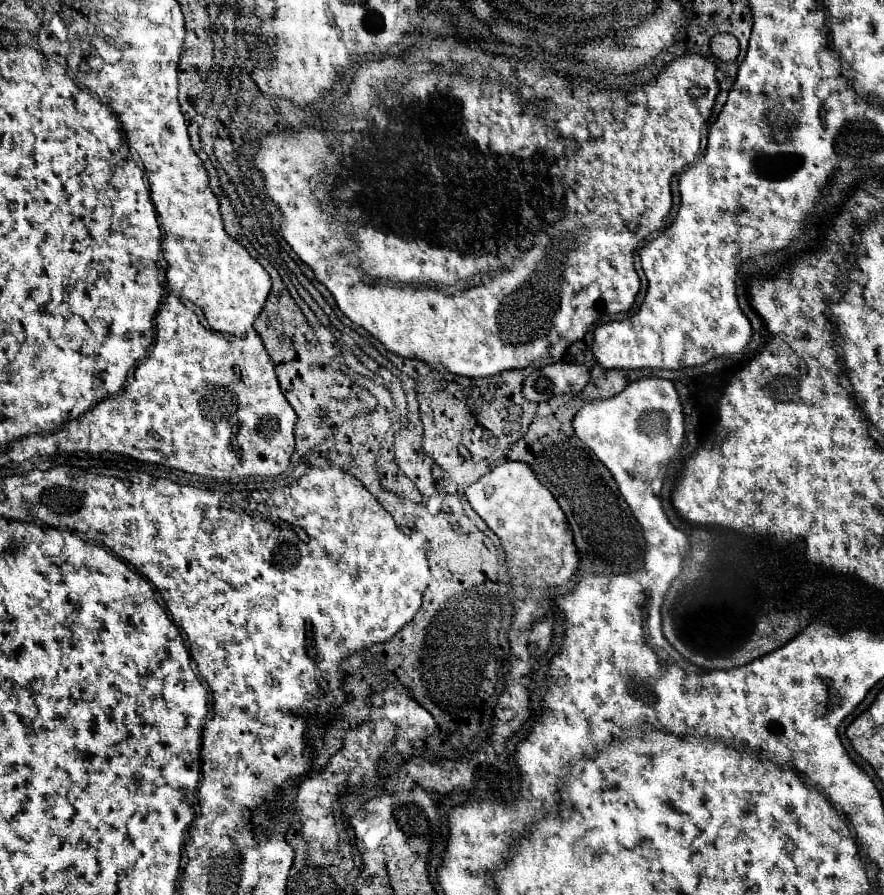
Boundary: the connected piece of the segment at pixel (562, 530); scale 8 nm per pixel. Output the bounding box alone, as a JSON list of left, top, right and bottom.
[465,462,577,590]

